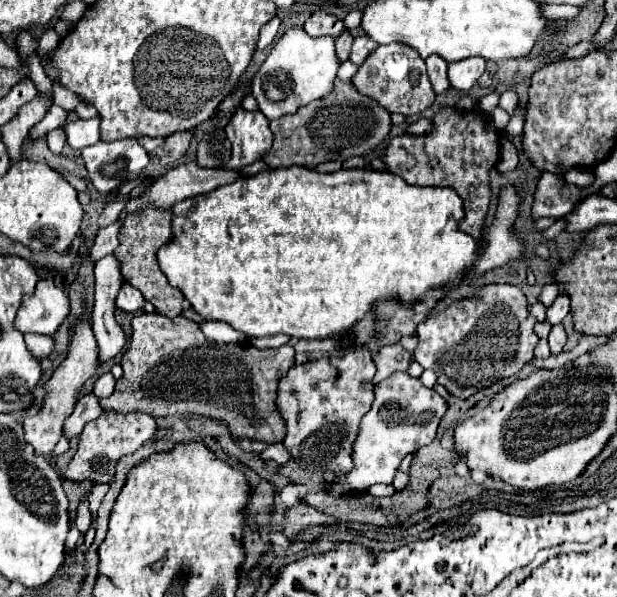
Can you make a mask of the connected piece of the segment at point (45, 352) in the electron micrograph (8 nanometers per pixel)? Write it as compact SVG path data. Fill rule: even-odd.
M26 333L24 342L26 342L28 352L30 352L36 360L40 360L40 362L46 360L46 358L54 352L54 339L52 336Z

